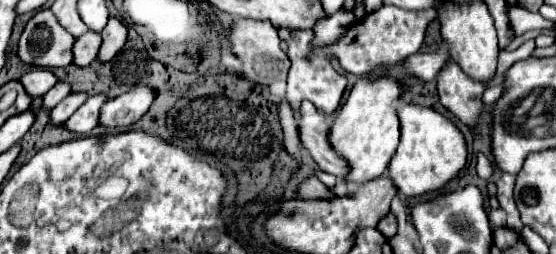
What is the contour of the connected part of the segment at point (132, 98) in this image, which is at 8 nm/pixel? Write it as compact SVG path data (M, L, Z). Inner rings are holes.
M134 87L124 95L108 99L100 107L98 125L110 129L126 129L134 125L152 105L154 91L150 87Z

